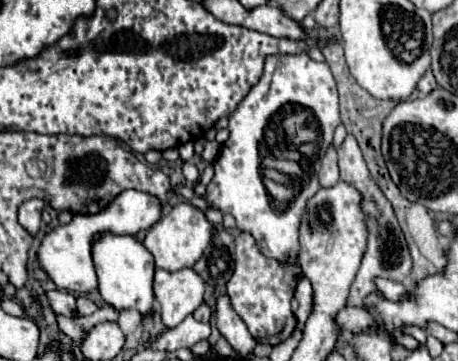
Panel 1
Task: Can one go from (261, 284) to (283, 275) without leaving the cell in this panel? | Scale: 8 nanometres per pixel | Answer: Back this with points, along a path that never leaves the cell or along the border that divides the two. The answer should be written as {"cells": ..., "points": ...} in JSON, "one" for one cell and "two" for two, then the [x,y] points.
{"cells":"one","points":[[273,270]]}

